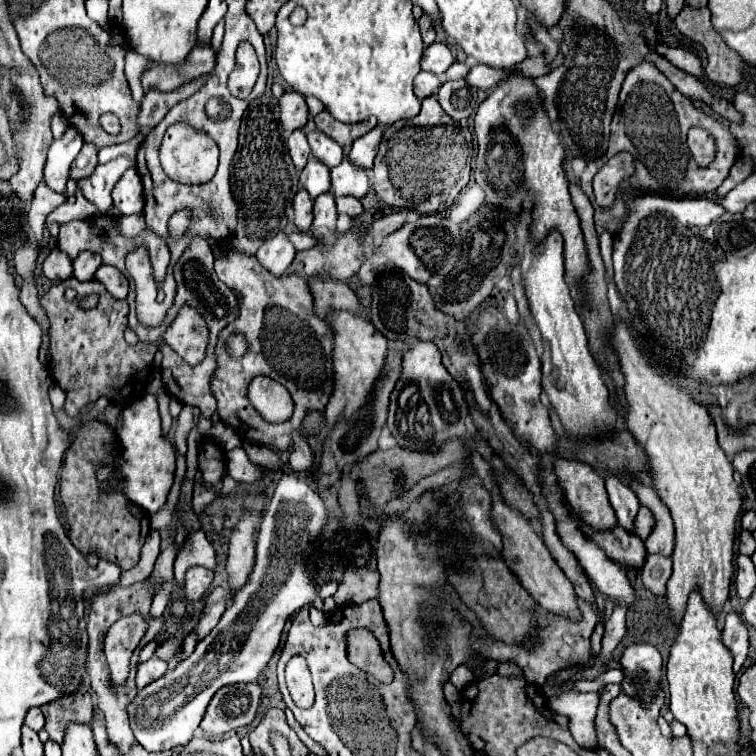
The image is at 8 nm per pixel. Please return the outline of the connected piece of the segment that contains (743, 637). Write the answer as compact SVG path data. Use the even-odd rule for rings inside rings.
M729 612L725 618L725 626L723 626L723 644L731 650L735 662L733 662L733 670L739 672L745 658L747 658L747 648L749 648L749 636L747 636L747 626L743 624L743 620L739 618L737 612Z

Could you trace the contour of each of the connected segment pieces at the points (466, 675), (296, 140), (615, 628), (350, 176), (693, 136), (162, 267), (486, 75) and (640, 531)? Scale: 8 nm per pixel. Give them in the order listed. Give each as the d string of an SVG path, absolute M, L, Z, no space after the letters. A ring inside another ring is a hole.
M461 664L461 666L457 666L457 668L451 672L449 682L451 682L457 690L461 690L461 688L465 688L467 684L471 684L473 678L475 678L475 676L473 676L473 670L467 668L465 664Z
M295 130L295 132L289 136L287 146L289 146L289 154L291 154L291 158L293 158L295 168L297 168L297 170L301 170L301 168L305 166L307 158L309 158L309 154L311 154L305 134L303 134L301 130Z
M616 604L609 620L605 622L602 648L598 655L605 665L609 665L614 660L613 652L626 633L626 613L626 608Z
M343 158L343 162L331 170L331 190L335 192L335 196L363 198L369 190L367 172L367 168L349 164L349 160Z
M691 126L687 134L687 146L699 166L707 168L715 160L715 138L701 126Z
M143 230L137 244L143 244L147 248L149 260L151 260L151 266L153 266L153 274L157 278L157 284L161 284L165 280L167 266L169 266L169 250L165 246L165 240L151 234L149 230Z
M475 64L471 68L471 72L465 76L465 80L475 86L475 88L483 88L483 90L489 90L493 88L499 80L503 80L503 72L501 70L495 70L495 68L489 68L485 64Z
M639 508L639 516L635 516L635 536L639 536L641 540L647 540L647 536L651 534L651 528L653 528L653 516L647 508Z

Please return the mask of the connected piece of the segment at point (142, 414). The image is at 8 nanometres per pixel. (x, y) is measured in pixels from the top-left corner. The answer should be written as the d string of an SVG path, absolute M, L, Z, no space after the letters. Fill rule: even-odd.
M145 394L141 400L123 410L123 428L117 432L117 438L121 448L119 470L123 472L125 494L133 504L145 508L149 514L155 514L165 506L167 494L173 486L175 454L169 440L161 436L159 408L153 394Z

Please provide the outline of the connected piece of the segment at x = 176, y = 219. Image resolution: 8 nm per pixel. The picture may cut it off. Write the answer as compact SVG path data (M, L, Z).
M189 208L175 212L169 218L169 236L175 238L175 240L181 238L189 230L189 224L191 224L191 210Z

